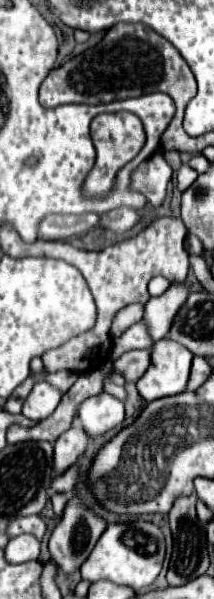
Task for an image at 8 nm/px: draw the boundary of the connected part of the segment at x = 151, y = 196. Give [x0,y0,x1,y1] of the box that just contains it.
[131,153,171,207]

